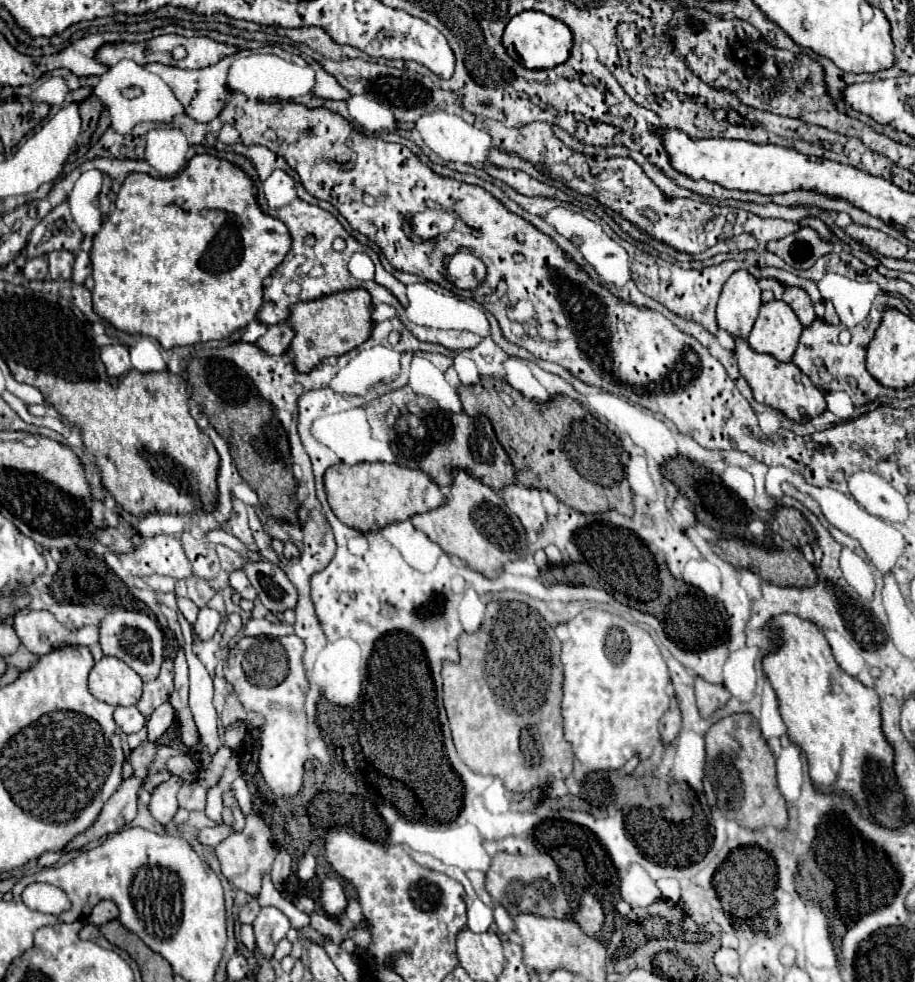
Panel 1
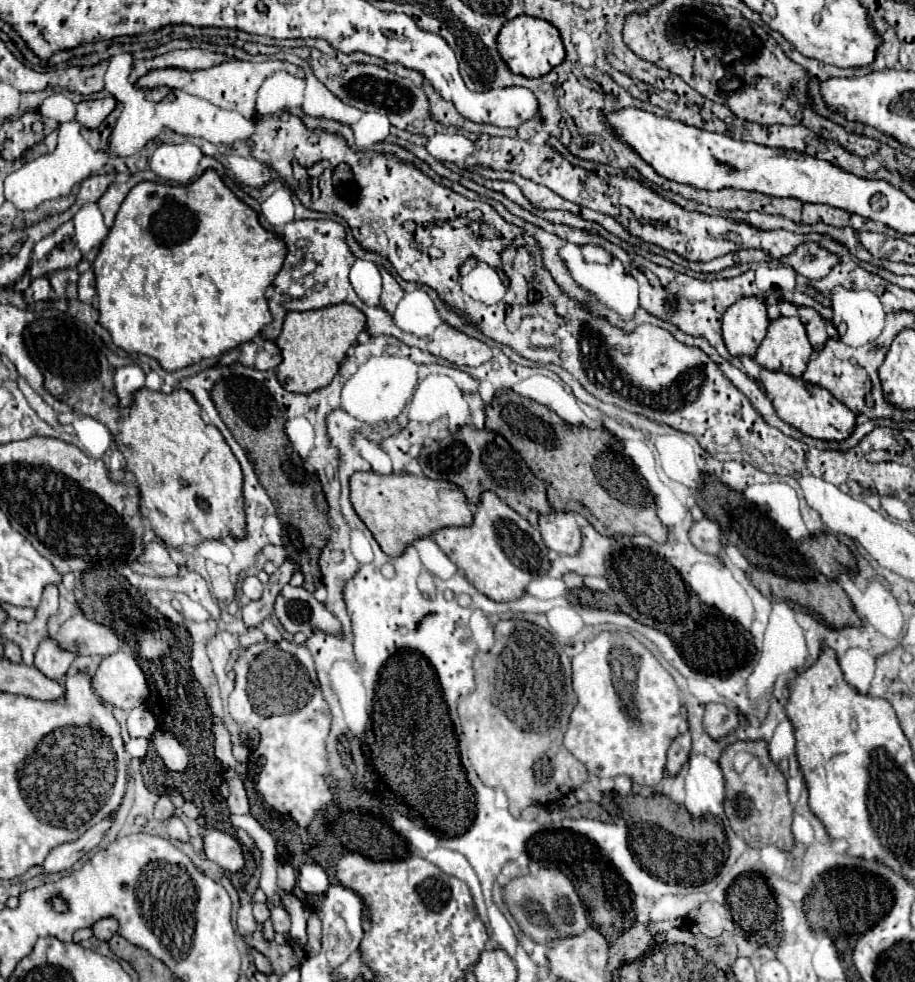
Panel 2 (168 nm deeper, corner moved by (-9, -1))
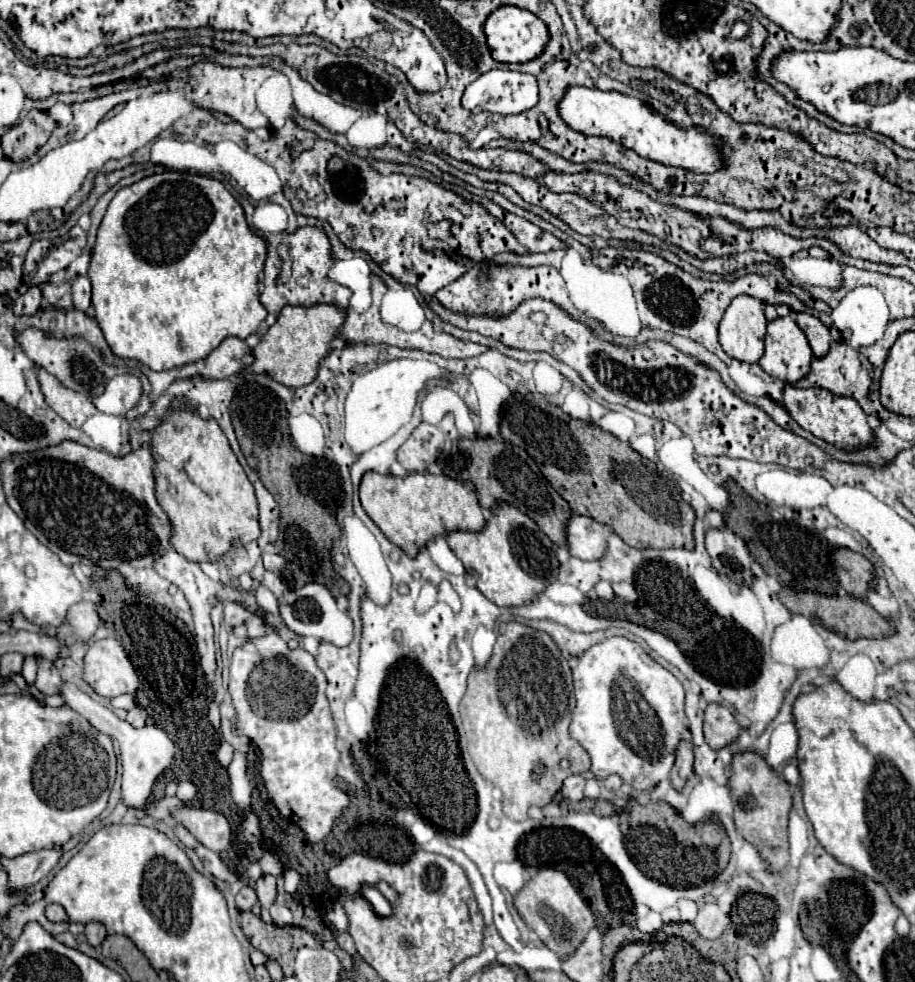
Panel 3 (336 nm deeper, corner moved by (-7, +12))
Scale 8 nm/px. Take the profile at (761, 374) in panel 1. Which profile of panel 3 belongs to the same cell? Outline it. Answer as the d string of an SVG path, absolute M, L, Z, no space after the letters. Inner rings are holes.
M784 383L782 387L784 397L784 409L790 413L790 417L812 435L844 449L856 449L864 447L872 441L872 429L866 421L866 413L860 409L856 401L850 397L836 397L828 393L828 389L800 389L796 385Z

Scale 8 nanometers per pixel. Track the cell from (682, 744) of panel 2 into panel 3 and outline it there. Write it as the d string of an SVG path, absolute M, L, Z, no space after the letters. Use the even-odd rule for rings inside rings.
M680 741L678 749L676 749L676 761L670 773L672 785L680 791L688 779L688 775L692 773L692 763L694 763L694 749L690 741Z

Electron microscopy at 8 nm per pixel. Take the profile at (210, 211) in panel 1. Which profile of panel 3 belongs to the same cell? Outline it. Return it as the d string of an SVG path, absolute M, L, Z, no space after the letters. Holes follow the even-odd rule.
M164 171L122 187L102 219L88 269L96 321L110 349L124 359L138 359L154 371L164 371L208 357L226 337L246 339L266 319L258 293L264 253L268 241L248 227L242 205L218 179Z

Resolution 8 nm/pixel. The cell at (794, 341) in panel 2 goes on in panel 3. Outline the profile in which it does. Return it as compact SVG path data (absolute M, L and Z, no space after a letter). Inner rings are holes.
M792 315L768 323L766 347L758 365L778 381L796 383L810 371L814 353Z

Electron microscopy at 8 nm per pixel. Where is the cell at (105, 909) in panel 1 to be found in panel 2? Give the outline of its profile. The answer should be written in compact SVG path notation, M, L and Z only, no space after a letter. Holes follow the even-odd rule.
M102 918L92 926L94 936L98 940L104 940L104 942L108 942L116 934L116 930L118 930L118 922L114 918Z

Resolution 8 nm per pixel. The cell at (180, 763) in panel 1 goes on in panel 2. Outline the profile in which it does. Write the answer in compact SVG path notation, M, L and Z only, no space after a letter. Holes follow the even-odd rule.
M156 732L154 746L168 770L184 772L184 768L188 764L188 752L178 744L178 740L174 736L170 736L168 732Z

